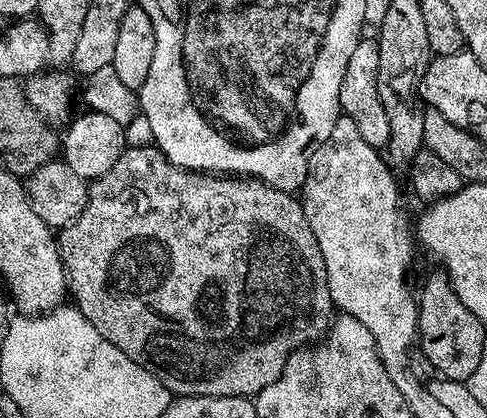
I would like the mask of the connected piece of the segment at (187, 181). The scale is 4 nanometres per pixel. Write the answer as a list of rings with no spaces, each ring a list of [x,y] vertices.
[[[155,145],[151,147],[125,146],[124,151],[118,157],[118,161],[114,161],[114,166],[110,168],[110,173],[102,173],[102,177],[98,177],[89,182],[86,209],[82,209],[80,216],[75,219],[71,225],[63,228],[63,230],[59,232],[58,242],[60,244],[60,256],[64,262],[64,272],[68,274],[70,299],[74,306],[82,312],[86,317],[86,321],[90,321],[90,325],[94,325],[94,329],[98,329],[98,333],[102,333],[102,337],[106,337],[106,341],[110,341],[110,345],[122,349],[122,353],[126,353],[126,357],[130,357],[130,361],[142,365],[142,369],[152,371],[154,377],[158,377],[158,381],[162,381],[162,385],[166,385],[166,389],[171,391],[173,396],[176,397],[182,395],[242,397],[243,399],[254,397],[259,391],[266,389],[266,385],[274,385],[274,381],[278,381],[278,377],[284,371],[284,366],[294,352],[300,350],[302,347],[309,346],[313,341],[319,340],[321,336],[331,328],[334,322],[334,304],[330,297],[328,282],[326,281],[326,261],[322,261],[322,249],[318,249],[318,241],[306,221],[304,204],[293,192],[274,189],[269,183],[264,183],[261,179],[251,177],[225,177],[220,173],[188,171],[185,167],[179,167],[170,162],[169,159],[160,152],[160,148]]]

